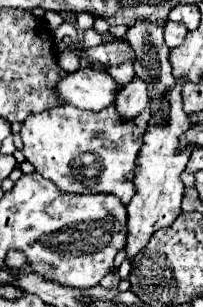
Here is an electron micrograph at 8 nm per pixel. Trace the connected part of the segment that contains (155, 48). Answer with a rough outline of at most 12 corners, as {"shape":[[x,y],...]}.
{"shape":[[136,22],[126,40],[152,112],[172,86],[164,24]]}

